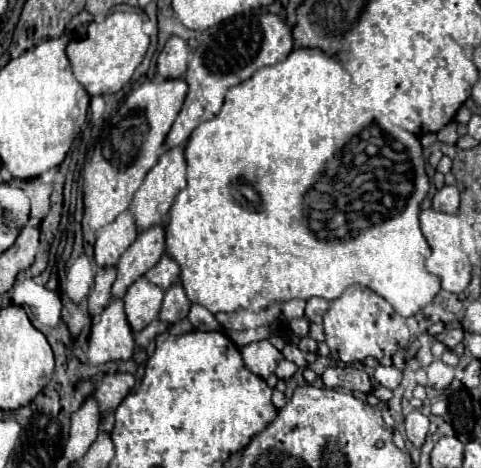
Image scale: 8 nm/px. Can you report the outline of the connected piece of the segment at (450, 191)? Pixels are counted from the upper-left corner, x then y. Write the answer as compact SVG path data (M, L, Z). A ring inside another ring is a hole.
M444 185L442 189L438 189L438 193L432 199L432 207L444 213L456 213L458 205L460 205L460 193L452 185Z

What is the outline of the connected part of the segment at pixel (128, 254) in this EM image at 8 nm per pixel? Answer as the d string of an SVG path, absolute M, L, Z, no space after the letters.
M162 225L150 227L142 233L138 233L136 241L122 253L116 271L118 277L114 281L112 293L114 297L124 297L126 289L138 281L138 277L144 277L146 271L154 269L158 261L162 259L166 251L166 229Z

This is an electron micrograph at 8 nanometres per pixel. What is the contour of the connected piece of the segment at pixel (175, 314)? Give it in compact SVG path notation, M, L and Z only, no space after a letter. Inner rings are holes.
M180 283L172 285L166 293L164 293L164 303L160 309L160 321L166 325L174 325L180 323L182 319L188 317L190 311L190 301L182 289Z

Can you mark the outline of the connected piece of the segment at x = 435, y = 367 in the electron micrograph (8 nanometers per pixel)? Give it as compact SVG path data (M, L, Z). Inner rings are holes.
M436 359L432 365L428 365L426 373L428 373L428 385L434 385L438 389L448 387L454 379L454 371L448 365L444 365L440 359Z

